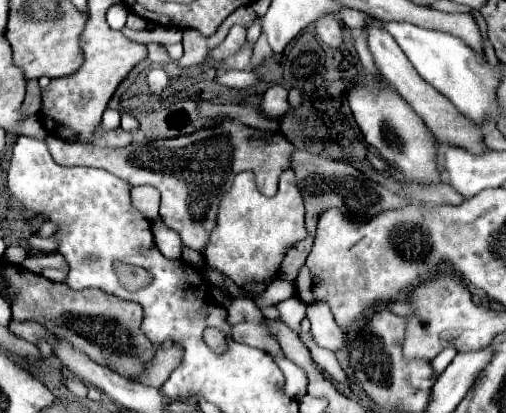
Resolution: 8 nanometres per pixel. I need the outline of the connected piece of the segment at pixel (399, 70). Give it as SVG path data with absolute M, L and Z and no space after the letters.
M371 19L367 21L367 27L369 27L369 49L373 53L373 59L375 59L375 65L379 69L379 73L383 77L389 79L389 83L399 91L399 95L403 95L403 99L407 99L407 103L417 111L419 117L423 117L423 121L427 123L427 127L431 129L433 137L441 143L441 145L447 145L447 147L459 147L459 149L465 149L473 155L483 155L489 151L489 147L485 145L485 139L483 139L483 131L479 125L471 123L465 115L461 115L457 111L457 107L445 97L441 95L439 91L435 91L435 87L431 87L429 83L425 83L423 79L419 79L417 71L411 67L409 59L403 55L403 51L397 47L395 39L391 39L387 35L387 31L383 31L383 23L371 23Z

